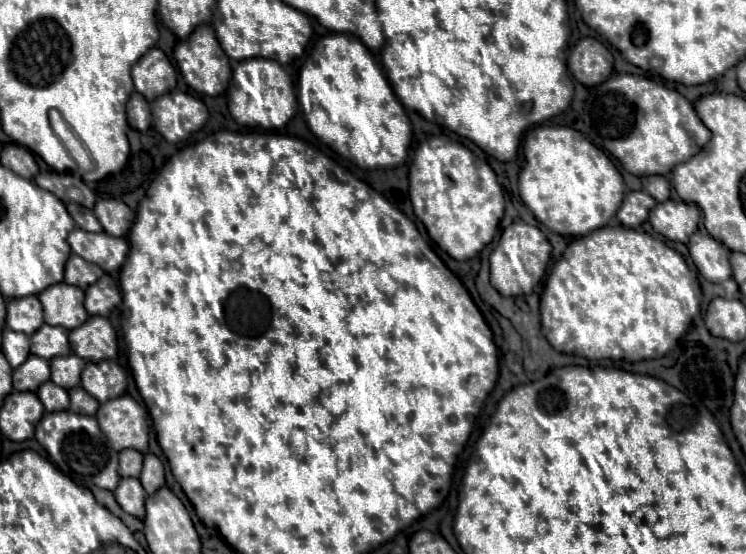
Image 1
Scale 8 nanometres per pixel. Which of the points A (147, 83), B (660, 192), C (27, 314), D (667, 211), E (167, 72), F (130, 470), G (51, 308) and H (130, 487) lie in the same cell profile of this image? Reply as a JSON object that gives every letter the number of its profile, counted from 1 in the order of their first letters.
{"A":1,"B":2,"C":3,"D":4,"E":1,"F":5,"G":6,"H":7}

